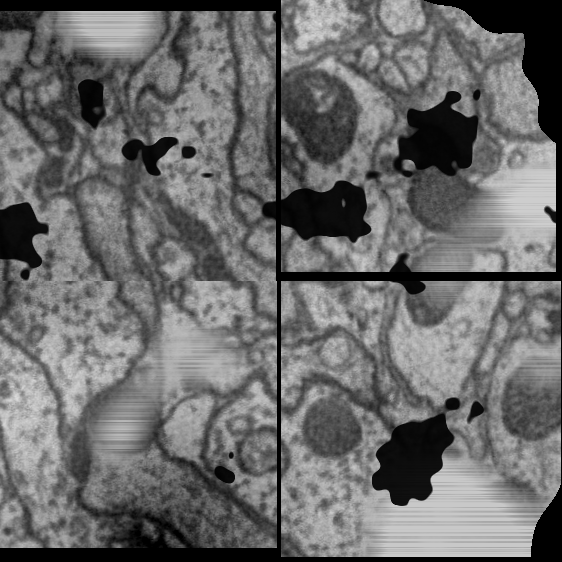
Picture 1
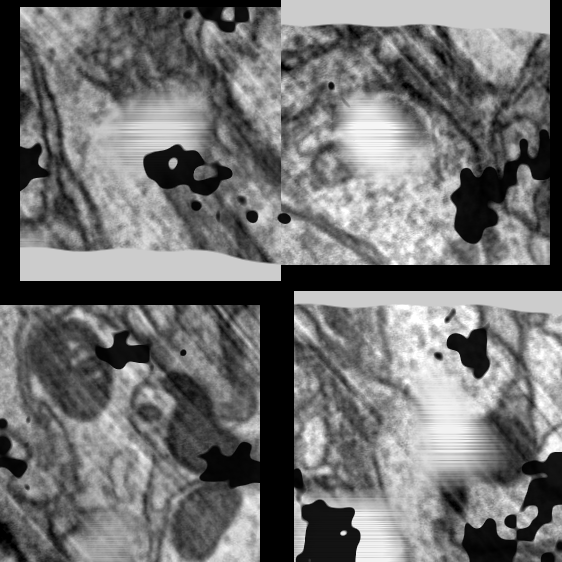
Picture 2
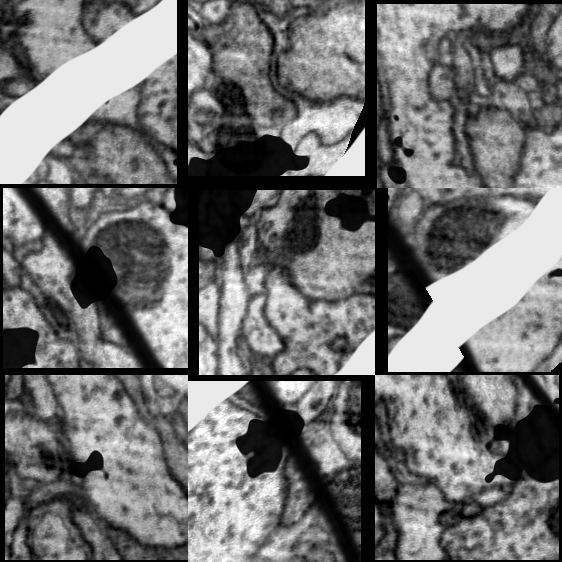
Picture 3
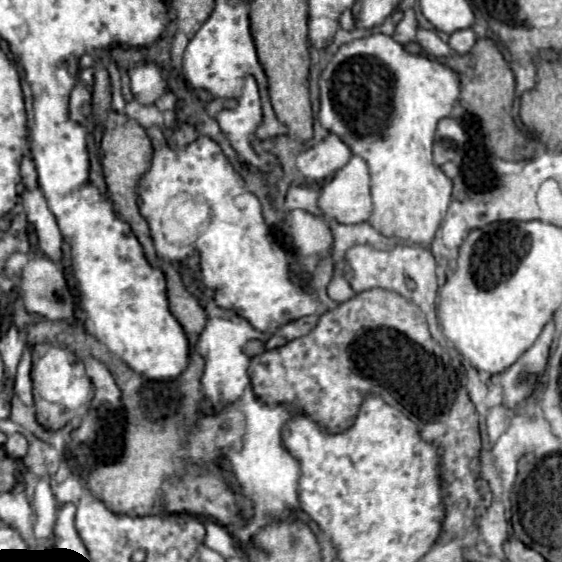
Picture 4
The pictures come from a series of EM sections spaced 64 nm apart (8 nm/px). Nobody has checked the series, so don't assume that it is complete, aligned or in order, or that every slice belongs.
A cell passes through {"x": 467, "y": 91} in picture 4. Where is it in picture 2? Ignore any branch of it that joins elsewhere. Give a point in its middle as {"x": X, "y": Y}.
{"x": 202, "y": 359}

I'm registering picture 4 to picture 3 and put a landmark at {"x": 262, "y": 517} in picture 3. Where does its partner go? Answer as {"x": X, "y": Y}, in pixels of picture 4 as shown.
{"x": 427, "y": 524}

